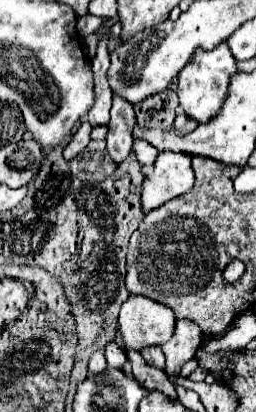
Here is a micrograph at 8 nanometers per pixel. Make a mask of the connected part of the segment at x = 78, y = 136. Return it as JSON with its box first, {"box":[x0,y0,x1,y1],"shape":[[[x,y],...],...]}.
{"box":[64,121,92,161],"shape":[[[84,121],[80,127],[78,127],[78,131],[72,135],[72,139],[70,139],[70,143],[64,147],[64,159],[66,161],[70,161],[74,155],[78,155],[86,145],[88,145],[88,141],[90,141],[90,131],[92,131],[92,127]]]}

